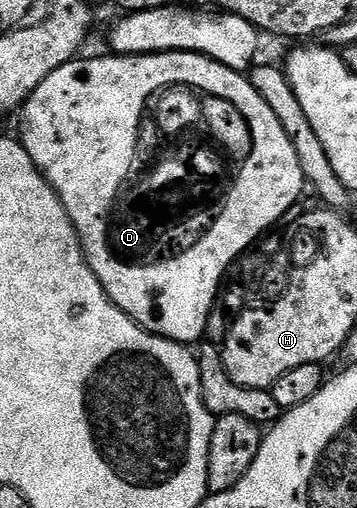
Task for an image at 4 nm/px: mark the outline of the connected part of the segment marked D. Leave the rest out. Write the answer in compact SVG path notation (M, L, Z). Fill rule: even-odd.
M144 53L140 57L107 56L88 57L85 61L73 59L55 69L50 75L46 75L46 79L42 79L42 83L22 106L22 112L19 114L21 117L18 140L26 147L30 159L40 168L40 174L52 184L60 197L60 202L66 207L72 225L76 228L76 235L80 238L80 245L84 248L88 265L94 271L98 283L102 283L109 299L131 321L137 321L146 332L177 341L179 345L192 347L201 340L199 337L208 329L208 316L212 313L212 304L215 301L217 304L218 294L221 292L222 282L228 270L236 264L240 254L252 248L281 220L279 217L299 199L300 192L306 189L302 167L298 167L298 155L294 155L294 147L286 131L282 131L282 123L278 123L274 111L266 107L266 99L262 99L262 95L254 91L249 78L243 72L211 61L201 53ZM160 85L231 85L238 92L230 101L232 111L228 113L228 117L222 115L224 129L211 129L206 143L188 143L192 145L161 143L157 149L132 149L132 141L136 141L136 117L140 117L140 101L144 101L144 97L148 97L152 89L160 89ZM234 105L240 105L240 109L244 109L248 117L238 117Z

